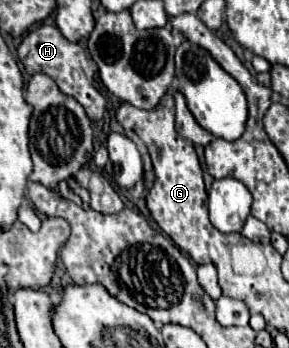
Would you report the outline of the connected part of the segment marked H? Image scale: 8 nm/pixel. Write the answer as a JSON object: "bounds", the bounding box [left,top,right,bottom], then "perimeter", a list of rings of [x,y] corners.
{"bounds":[17,25,105,123],"perimeter":[[[39,25],[39,27],[31,29],[31,31],[23,37],[23,41],[21,41],[19,49],[17,49],[17,55],[21,57],[21,63],[25,65],[25,71],[27,71],[29,75],[45,73],[45,75],[49,75],[49,77],[57,83],[57,87],[59,87],[65,95],[77,99],[77,101],[83,105],[83,109],[85,109],[85,113],[87,113],[87,117],[89,117],[91,123],[95,123],[95,121],[99,121],[99,119],[103,117],[103,113],[105,113],[105,99],[103,99],[103,95],[93,87],[93,81],[95,81],[93,77],[95,77],[95,73],[97,73],[95,61],[87,55],[87,51],[85,51],[79,43],[67,41],[67,39],[59,33],[57,27]]]}

